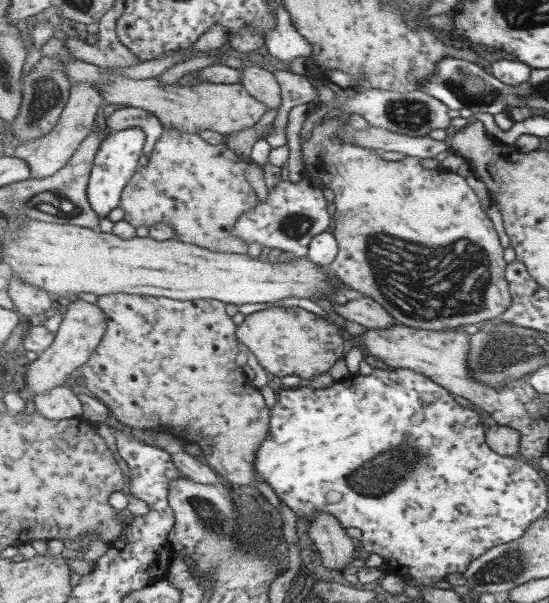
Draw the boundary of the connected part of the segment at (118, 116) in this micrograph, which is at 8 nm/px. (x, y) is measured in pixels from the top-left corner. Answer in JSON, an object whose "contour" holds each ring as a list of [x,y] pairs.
{"contour":[[[126,106],[123,109],[115,110],[105,120],[105,125],[114,132],[139,127],[147,133],[147,141],[143,147],[143,155],[150,157],[154,146],[160,139],[164,129],[160,121],[152,113],[141,108]]]}

